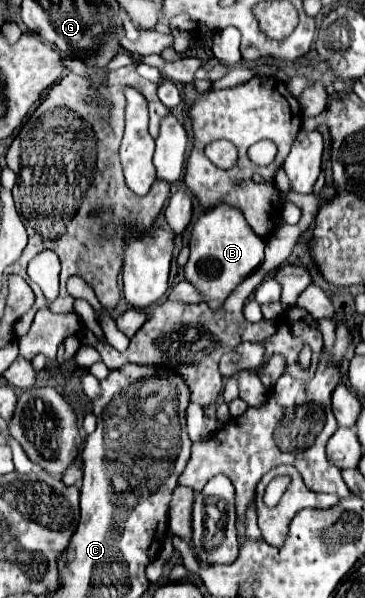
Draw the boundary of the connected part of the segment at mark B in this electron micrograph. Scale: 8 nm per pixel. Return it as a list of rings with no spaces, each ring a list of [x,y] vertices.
[[[219,203],[211,207],[209,211],[201,213],[201,217],[195,221],[191,229],[191,257],[185,265],[185,279],[191,281],[203,295],[207,295],[205,303],[215,307],[221,307],[223,301],[229,297],[229,293],[245,281],[251,271],[255,271],[263,261],[263,247],[265,241],[255,235],[255,231],[245,221],[243,213],[227,203]]]

